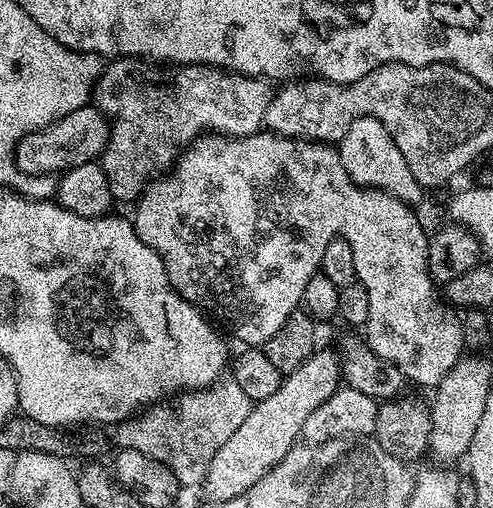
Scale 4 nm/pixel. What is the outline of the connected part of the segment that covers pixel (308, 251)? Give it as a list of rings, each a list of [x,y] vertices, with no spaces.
[[[261,130],[249,136],[205,134],[193,140],[187,148],[183,149],[171,168],[144,185],[144,190],[135,201],[134,207],[136,207],[136,213],[131,213],[130,219],[136,227],[138,238],[142,238],[142,242],[146,242],[146,246],[150,246],[150,250],[154,250],[158,254],[158,258],[162,258],[162,266],[166,266],[166,274],[176,293],[183,300],[200,309],[209,321],[219,325],[229,337],[232,335],[234,339],[241,340],[241,345],[262,346],[270,337],[278,334],[278,330],[282,330],[282,322],[286,322],[288,315],[301,307],[307,283],[321,271],[326,246],[330,245],[330,242],[336,237],[344,237],[350,244],[350,249],[353,250],[356,280],[364,287],[370,298],[370,318],[366,325],[366,331],[368,331],[366,342],[372,347],[374,354],[378,354],[378,358],[398,366],[405,381],[412,383],[413,380],[414,383],[431,389],[440,384],[442,378],[446,378],[446,374],[450,374],[452,367],[460,361],[460,357],[465,355],[461,317],[458,315],[457,309],[449,306],[438,295],[437,285],[428,269],[430,236],[427,231],[424,233],[419,218],[412,213],[415,212],[413,205],[403,204],[390,193],[380,192],[377,188],[361,188],[352,181],[350,174],[346,174],[340,161],[339,151],[331,143],[301,140],[294,136],[279,136],[276,132],[267,130]]]

